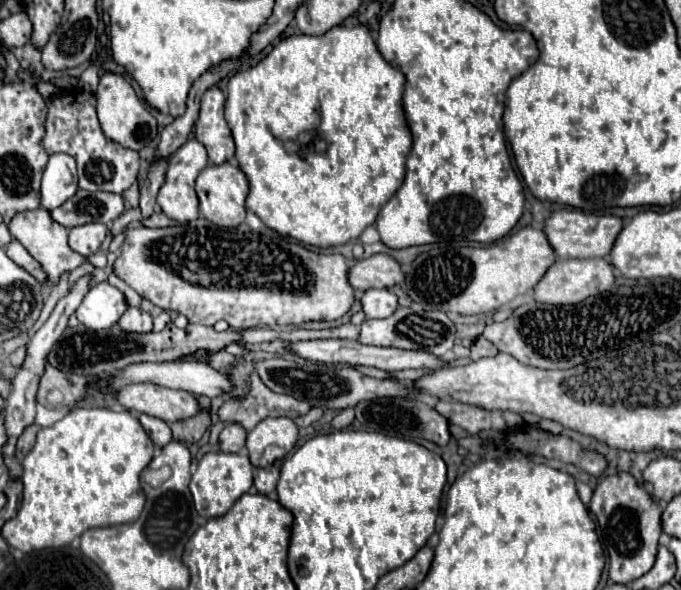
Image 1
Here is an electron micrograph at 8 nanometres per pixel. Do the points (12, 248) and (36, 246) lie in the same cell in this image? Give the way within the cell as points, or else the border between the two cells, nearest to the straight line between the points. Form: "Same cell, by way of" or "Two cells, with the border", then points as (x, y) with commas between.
Two cells, with the border (12, 237), (21, 242), (27, 249), (27, 252), (41, 265), (41, 270), (44, 270), (46, 276), (43, 284)

